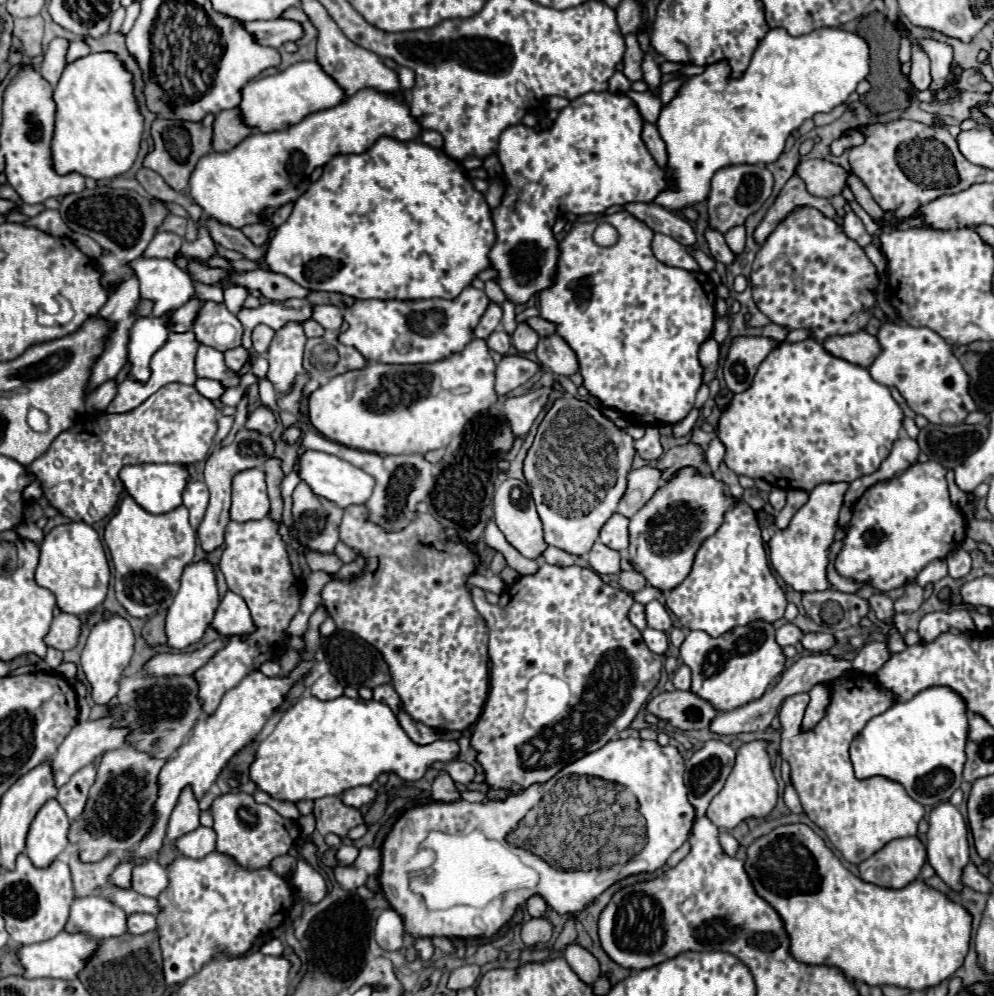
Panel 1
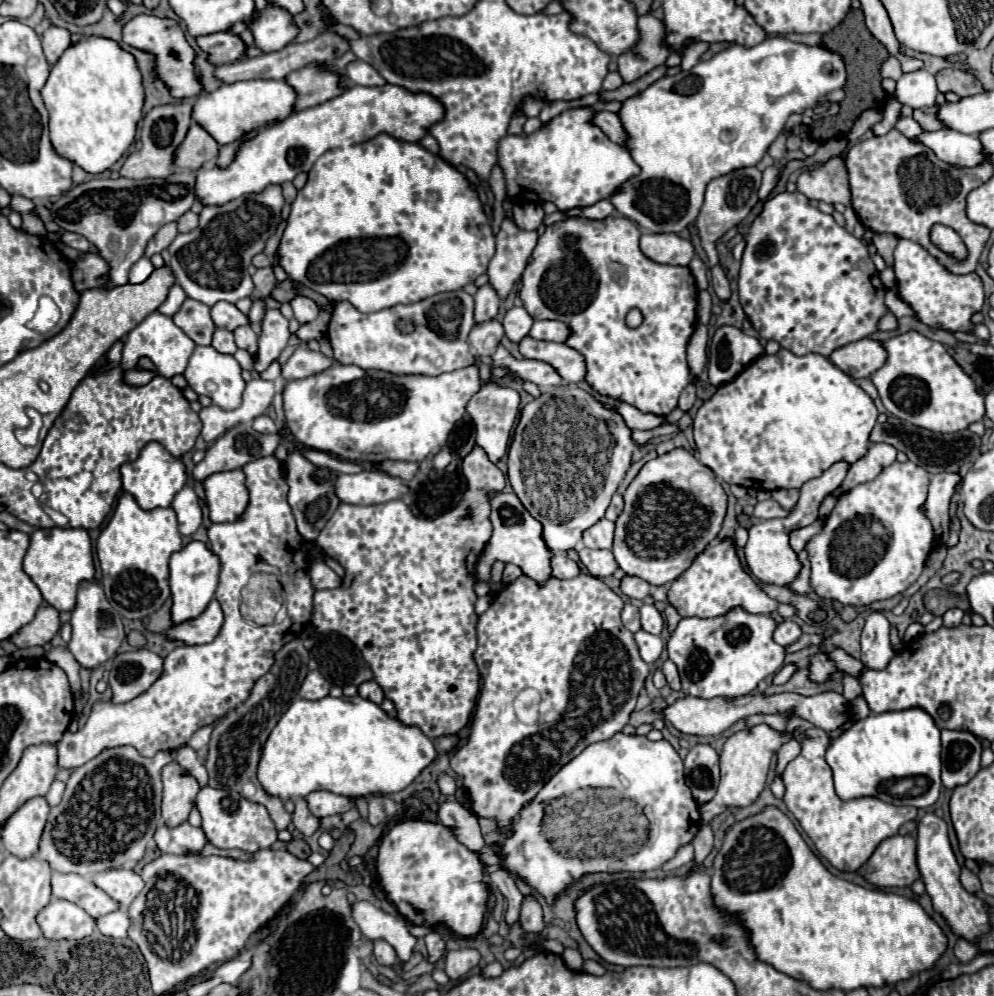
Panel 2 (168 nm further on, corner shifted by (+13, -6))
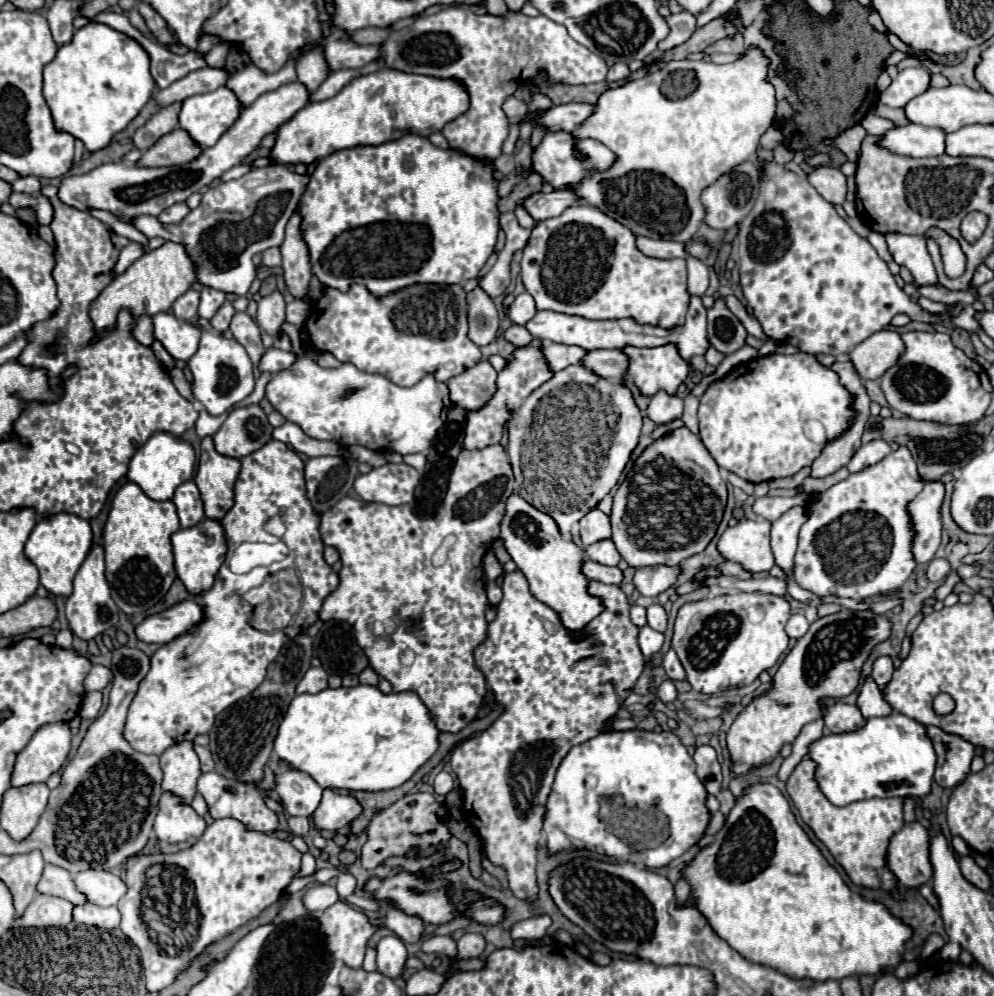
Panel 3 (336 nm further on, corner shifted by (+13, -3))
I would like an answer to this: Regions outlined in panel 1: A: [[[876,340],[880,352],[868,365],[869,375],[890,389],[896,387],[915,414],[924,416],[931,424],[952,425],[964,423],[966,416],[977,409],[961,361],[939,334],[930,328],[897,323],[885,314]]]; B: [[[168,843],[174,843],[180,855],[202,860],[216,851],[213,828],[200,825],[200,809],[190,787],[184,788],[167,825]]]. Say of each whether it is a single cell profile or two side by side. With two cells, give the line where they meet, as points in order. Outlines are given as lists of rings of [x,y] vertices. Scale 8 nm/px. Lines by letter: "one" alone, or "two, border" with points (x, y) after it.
A: one
B: two, border (200, 825), (192, 831), (184, 833), (173, 842)

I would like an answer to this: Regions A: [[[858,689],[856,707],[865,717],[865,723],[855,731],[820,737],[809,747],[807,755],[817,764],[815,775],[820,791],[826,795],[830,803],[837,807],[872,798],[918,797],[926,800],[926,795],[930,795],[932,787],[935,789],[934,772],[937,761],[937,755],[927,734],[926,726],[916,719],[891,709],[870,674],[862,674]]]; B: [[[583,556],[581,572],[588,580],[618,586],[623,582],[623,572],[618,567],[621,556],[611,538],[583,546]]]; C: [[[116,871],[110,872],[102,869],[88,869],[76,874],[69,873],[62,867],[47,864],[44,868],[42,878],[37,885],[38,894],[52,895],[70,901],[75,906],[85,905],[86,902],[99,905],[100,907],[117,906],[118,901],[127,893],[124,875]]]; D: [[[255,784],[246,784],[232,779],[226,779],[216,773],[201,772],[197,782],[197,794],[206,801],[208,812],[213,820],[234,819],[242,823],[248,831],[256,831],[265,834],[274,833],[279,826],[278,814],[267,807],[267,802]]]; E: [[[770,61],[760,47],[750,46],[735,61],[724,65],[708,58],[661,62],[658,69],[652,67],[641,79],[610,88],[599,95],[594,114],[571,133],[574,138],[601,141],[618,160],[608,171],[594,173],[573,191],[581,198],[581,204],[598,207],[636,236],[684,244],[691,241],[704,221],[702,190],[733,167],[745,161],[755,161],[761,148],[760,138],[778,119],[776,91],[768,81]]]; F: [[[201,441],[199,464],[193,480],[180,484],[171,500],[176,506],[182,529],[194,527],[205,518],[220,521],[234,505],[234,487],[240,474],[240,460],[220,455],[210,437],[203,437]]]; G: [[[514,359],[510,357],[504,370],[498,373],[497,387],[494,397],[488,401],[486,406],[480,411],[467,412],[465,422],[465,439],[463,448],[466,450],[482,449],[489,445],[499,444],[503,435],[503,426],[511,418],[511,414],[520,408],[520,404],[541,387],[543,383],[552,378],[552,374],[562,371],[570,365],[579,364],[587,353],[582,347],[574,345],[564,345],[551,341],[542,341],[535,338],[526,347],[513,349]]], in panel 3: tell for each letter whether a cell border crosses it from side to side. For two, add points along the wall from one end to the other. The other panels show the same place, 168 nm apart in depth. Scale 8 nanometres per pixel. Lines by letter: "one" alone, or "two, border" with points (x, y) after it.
A: two, border (892, 709), (883, 716), (872, 716), (865, 719)
B: two, border (584, 557), (601, 564), (617, 566)
C: two, border (73, 874), (74, 885), (88, 901)
D: one
E: one
F: two, border (193, 479), (199, 491), (205, 517)
G: two, border (543, 342), (541, 346), (542, 359), (553, 373)

